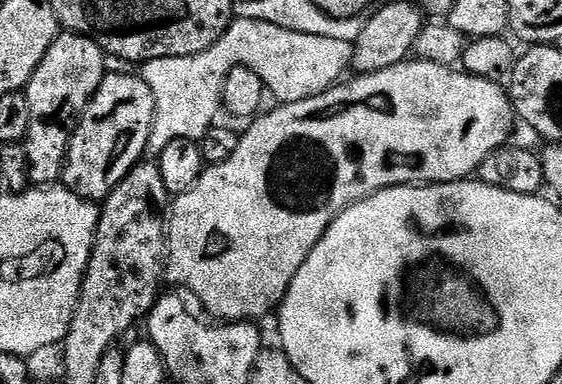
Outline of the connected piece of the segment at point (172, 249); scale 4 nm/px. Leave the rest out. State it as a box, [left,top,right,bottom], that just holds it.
[167,58,515,322]

